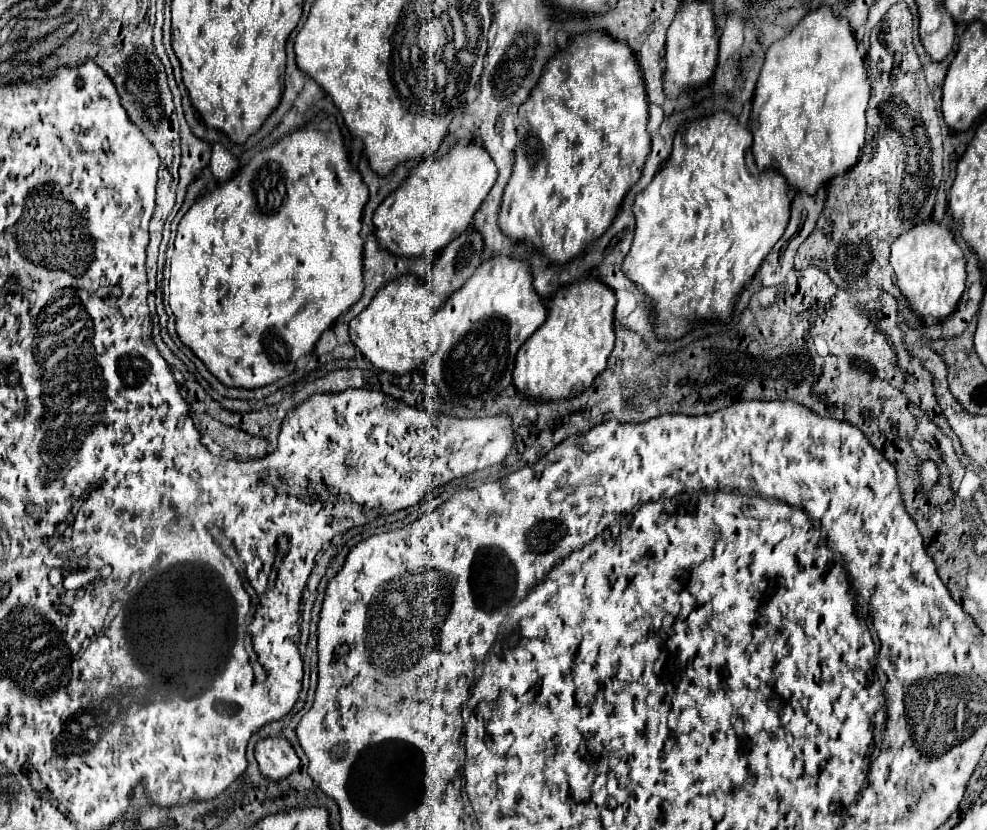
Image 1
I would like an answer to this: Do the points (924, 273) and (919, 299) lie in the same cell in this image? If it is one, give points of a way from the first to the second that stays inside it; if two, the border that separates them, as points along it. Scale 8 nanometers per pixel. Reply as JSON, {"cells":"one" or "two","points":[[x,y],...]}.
{"cells":"one","points":[[925,296]]}

